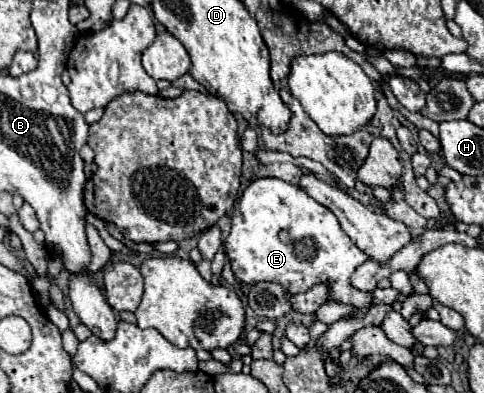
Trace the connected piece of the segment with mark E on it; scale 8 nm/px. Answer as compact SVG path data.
M260 177L254 179L242 193L236 211L232 213L232 231L224 241L226 256L232 263L234 275L244 283L260 283L260 281L278 281L292 295L308 291L314 283L330 285L330 301L352 303L358 307L354 317L362 317L370 307L370 293L362 293L350 285L352 271L368 261L368 255L362 253L350 237L342 231L336 215L326 211L318 201L314 201L306 191L294 187L276 177Z

